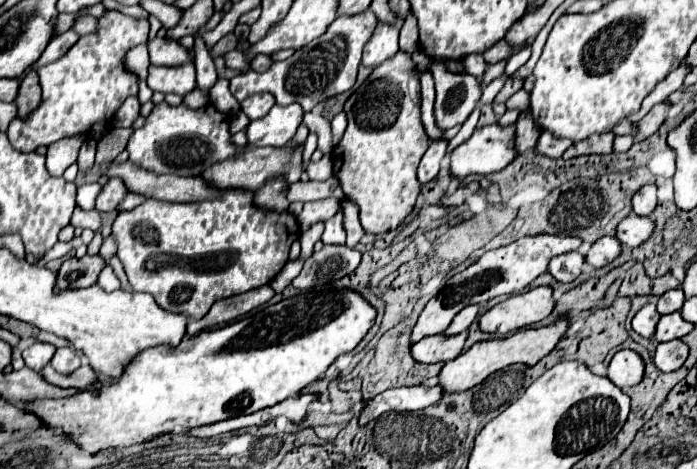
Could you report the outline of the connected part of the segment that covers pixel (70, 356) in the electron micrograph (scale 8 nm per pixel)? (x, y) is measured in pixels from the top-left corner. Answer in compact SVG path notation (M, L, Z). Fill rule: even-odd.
M59 347L51 359L51 367L57 371L57 373L63 373L63 375L69 375L73 373L75 369L81 367L81 357L71 349L71 347Z

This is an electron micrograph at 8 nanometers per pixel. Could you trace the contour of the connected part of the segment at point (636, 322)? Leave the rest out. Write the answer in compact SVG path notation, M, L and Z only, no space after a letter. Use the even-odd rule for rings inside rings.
M647 303L635 317L633 317L633 329L645 337L645 339L653 339L655 335L655 329L657 329L657 323L661 319L661 313L657 311L657 305L655 303Z

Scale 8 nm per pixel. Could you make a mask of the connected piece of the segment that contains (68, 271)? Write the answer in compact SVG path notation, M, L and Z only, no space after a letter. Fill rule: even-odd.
M85 255L83 259L69 257L61 265L57 273L55 287L57 291L65 289L81 289L81 287L91 287L97 281L99 271L105 267L105 261L99 255Z

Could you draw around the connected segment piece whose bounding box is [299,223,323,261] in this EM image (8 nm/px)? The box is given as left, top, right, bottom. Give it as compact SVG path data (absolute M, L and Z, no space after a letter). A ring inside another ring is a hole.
M317 223L317 225L309 227L309 231L305 231L301 235L301 253L299 253L301 261L307 261L313 255L313 247L321 239L321 233L323 233L323 223Z

